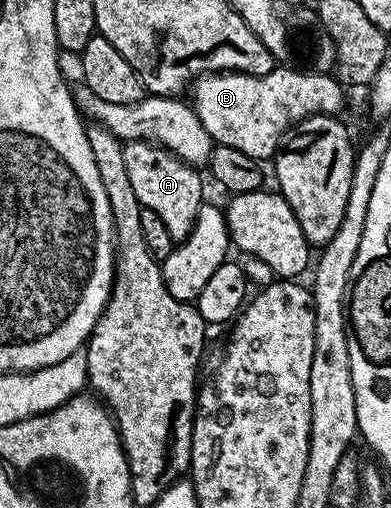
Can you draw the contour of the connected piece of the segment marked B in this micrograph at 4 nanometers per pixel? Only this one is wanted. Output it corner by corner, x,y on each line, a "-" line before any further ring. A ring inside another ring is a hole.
288,68
271,70
260,78
253,74
221,72
196,79
194,109
213,143
238,148
238,152
246,152
246,156
257,160
271,159
289,126
315,114
336,116
341,113
345,87
339,77
331,73
303,74
300,70
284,69

